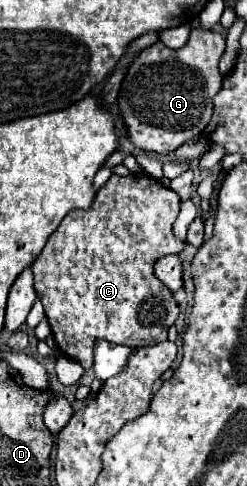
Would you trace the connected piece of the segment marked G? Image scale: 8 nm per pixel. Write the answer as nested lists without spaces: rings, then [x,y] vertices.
[[[203,27],[193,29],[187,45],[181,49],[169,49],[157,41],[141,51],[129,65],[119,93],[119,109],[135,147],[167,155],[203,133],[211,121],[213,97],[221,89],[223,77],[219,75],[217,63],[223,51],[225,37]]]

